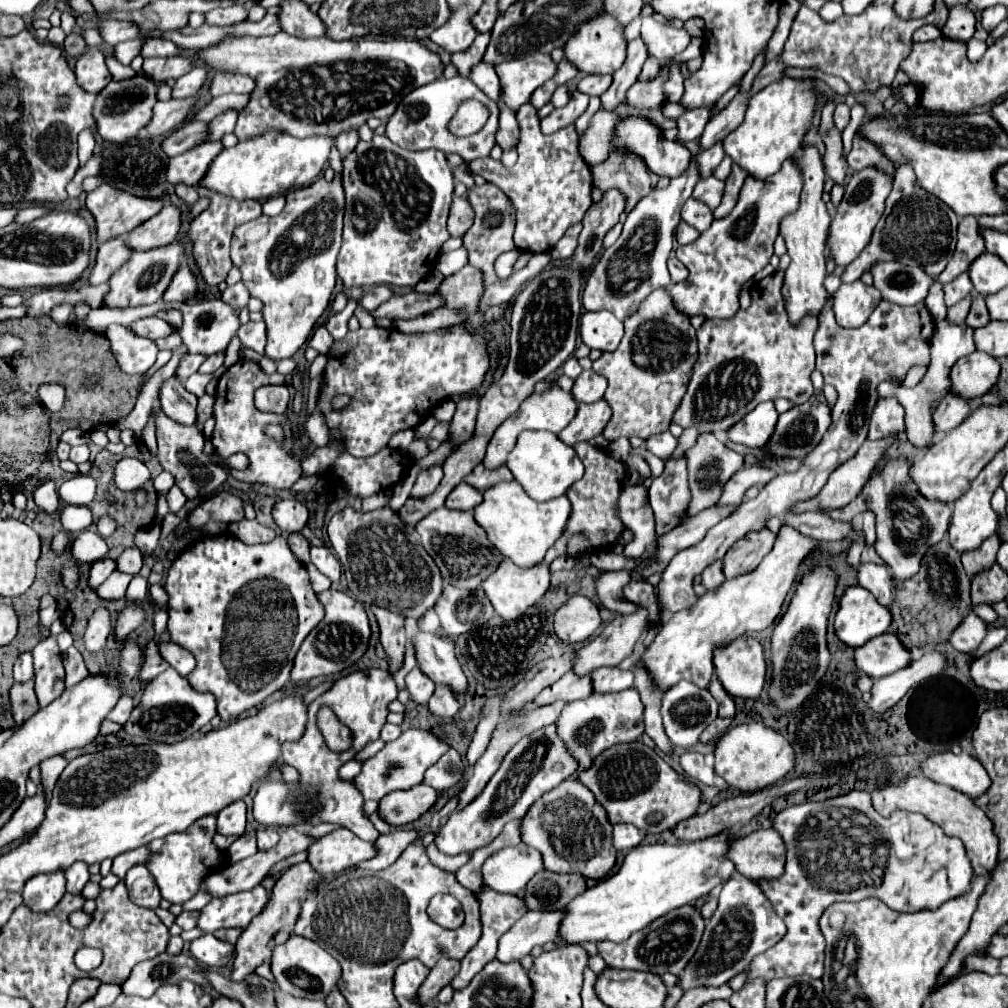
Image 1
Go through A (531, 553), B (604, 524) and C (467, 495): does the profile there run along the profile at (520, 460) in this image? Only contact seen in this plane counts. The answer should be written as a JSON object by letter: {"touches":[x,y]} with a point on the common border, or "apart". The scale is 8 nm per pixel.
{"A":{"touches":[533,498]},"B":{"touches":[583,471]},"C":"apart"}

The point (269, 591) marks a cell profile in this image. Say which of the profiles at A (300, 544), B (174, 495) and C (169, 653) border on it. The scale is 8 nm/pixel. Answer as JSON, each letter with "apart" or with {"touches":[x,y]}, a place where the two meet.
{"A":{"touches":[292,552]},"B":"apart","C":{"touches":[189,652]}}

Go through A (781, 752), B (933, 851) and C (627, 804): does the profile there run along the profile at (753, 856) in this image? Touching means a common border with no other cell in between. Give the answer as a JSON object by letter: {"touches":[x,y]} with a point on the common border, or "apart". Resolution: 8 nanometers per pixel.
{"A":"apart","B":{"touches":[784,857]},"C":"apart"}

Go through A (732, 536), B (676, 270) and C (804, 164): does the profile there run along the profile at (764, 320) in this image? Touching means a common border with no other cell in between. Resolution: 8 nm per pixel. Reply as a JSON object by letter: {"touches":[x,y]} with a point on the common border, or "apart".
{"A":{"touches":[812,342]},"B":"apart","C":{"touches":[786,308]}}

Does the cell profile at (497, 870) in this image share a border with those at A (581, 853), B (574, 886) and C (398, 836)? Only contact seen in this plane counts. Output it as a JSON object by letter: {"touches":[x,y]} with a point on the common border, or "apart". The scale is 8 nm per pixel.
{"A":{"touches":[537,850]},"B":{"touches":[530,880]},"C":"apart"}

